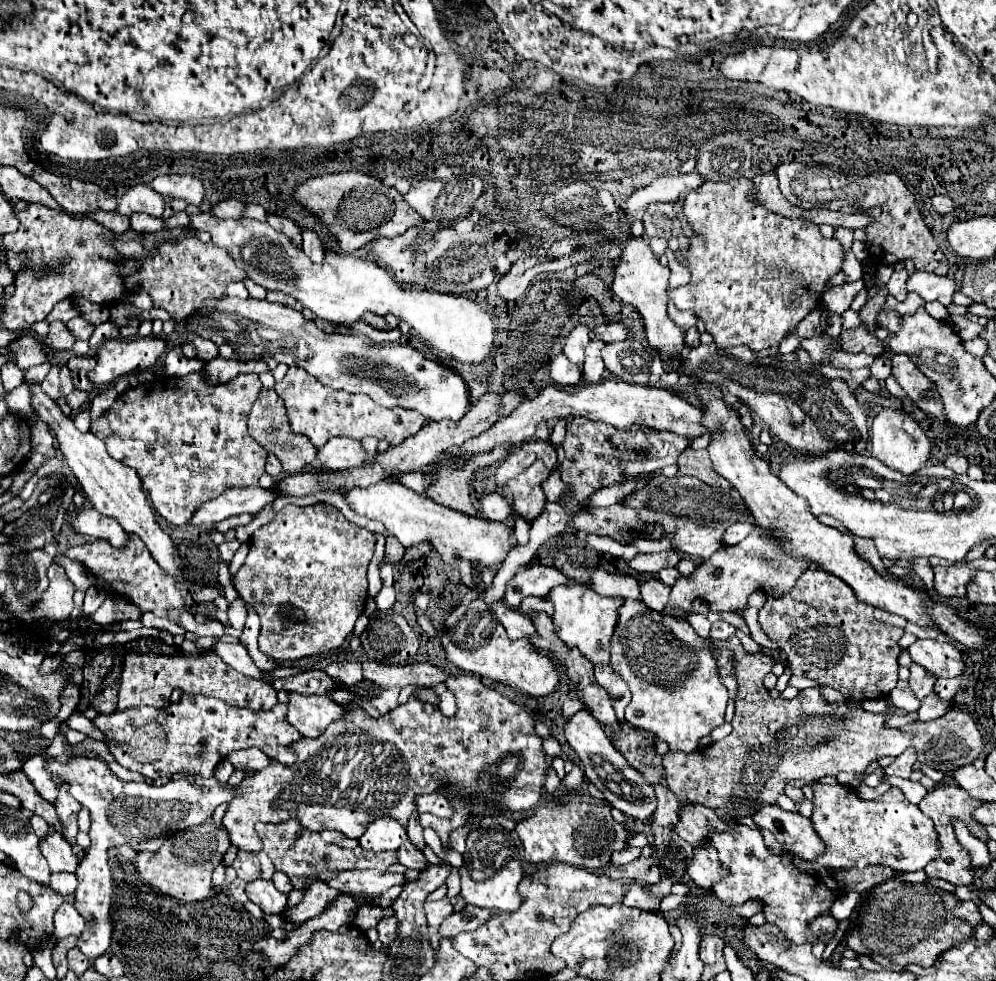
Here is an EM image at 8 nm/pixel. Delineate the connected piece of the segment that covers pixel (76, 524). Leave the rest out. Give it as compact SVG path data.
M71 509L65 521L79 535L87 535L93 539L107 539L115 547L121 547L127 541L127 533L119 527L119 523L115 519L101 515L95 509Z

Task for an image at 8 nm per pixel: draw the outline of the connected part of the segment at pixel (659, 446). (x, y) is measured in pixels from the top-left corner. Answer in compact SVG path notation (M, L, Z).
M575 417L567 425L567 435L563 441L565 461L563 461L563 483L565 493L559 501L565 513L577 513L585 505L589 505L591 495L597 489L621 485L633 477L653 473L665 465L675 465L677 457L691 447L691 439L679 437L675 433L665 431L639 431L637 427L631 429L615 429L613 425L591 421L585 417Z

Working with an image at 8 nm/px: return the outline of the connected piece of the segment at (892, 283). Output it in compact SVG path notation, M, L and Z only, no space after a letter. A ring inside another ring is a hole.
M901 269L901 271L895 271L895 273L891 275L889 283L887 283L889 293L891 293L897 301L905 301L905 297L907 297L907 289L905 289L905 281L907 281L907 277L909 277L907 271Z

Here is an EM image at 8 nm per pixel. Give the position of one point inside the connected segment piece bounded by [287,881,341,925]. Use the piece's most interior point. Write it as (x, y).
(318, 896)

